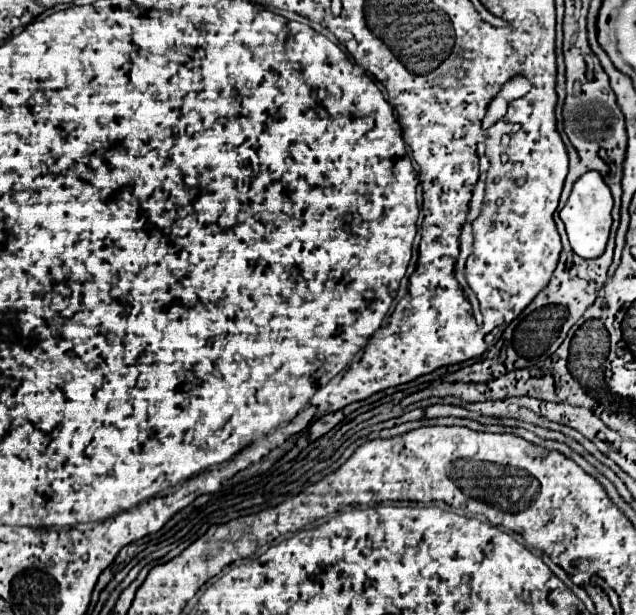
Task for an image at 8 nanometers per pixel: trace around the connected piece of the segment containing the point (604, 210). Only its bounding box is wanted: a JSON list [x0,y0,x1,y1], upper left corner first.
[560,170,614,258]

